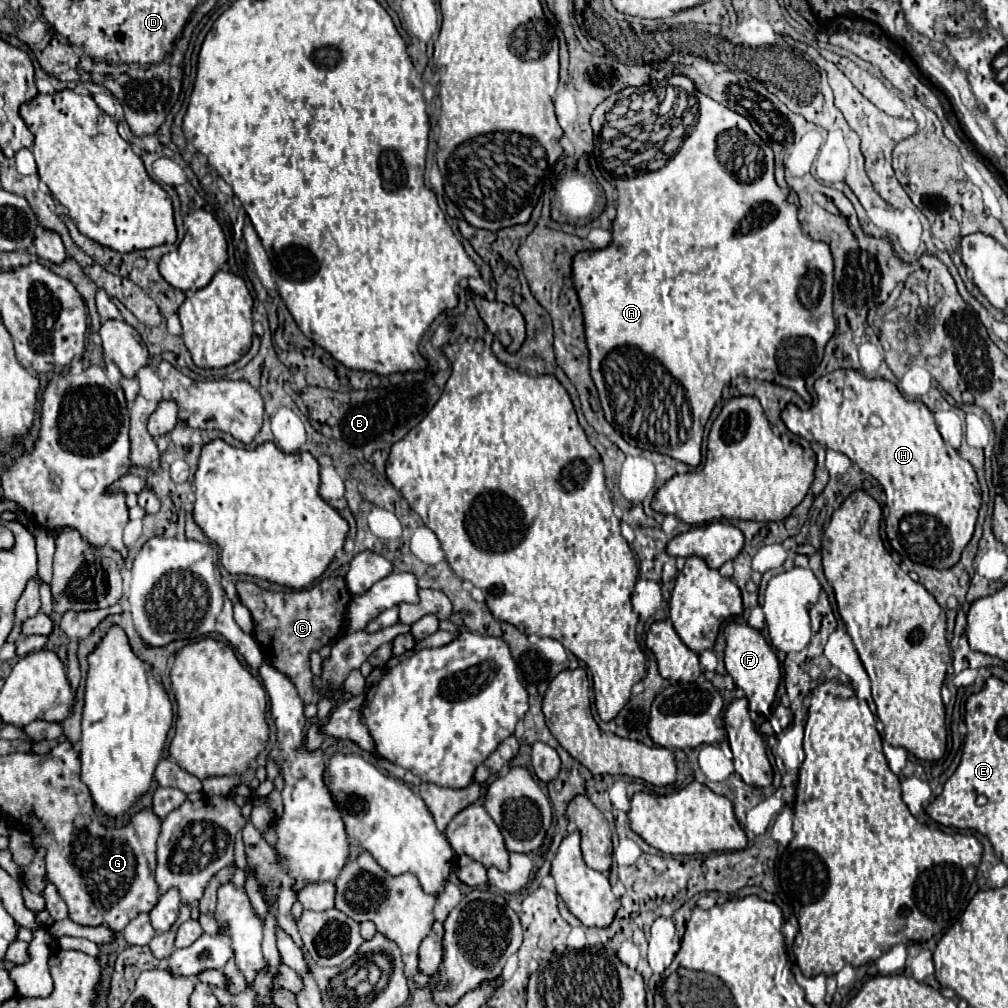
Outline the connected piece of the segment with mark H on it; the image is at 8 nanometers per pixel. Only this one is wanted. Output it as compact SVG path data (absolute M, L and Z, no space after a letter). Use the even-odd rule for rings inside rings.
M838 368L818 378L814 382L814 390L818 394L818 402L810 410L804 412L796 404L788 404L782 410L782 420L788 426L788 430L810 442L818 442L824 448L846 454L866 474L874 476L880 482L886 495L886 536L890 546L900 556L906 556L916 564L932 566L938 570L952 568L960 560L962 550L974 534L974 524L978 518L982 498L974 468L956 449L942 440L934 422L934 414L922 402L906 400L892 382L868 380L852 368Z

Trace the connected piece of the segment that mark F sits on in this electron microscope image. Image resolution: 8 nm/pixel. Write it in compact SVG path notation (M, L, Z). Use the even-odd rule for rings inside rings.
M730 622L724 628L724 636L726 636L726 656L724 656L726 670L734 678L736 686L744 690L744 694L746 694L746 698L750 702L750 710L752 712L770 710L770 706L772 706L772 702L776 698L780 676L782 676L776 652L768 646L768 642L760 634L760 630L748 626L748 624Z

